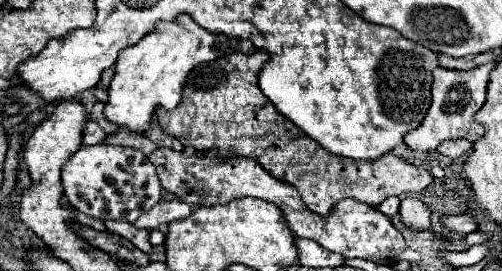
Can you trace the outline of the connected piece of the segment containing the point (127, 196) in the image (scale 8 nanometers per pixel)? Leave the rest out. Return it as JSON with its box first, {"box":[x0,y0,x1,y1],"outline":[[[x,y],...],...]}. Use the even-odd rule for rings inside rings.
{"box":[61,144,163,222],"outline":[[[83,144],[63,164],[61,184],[63,184],[63,194],[67,196],[73,208],[101,220],[135,222],[137,216],[145,214],[161,200],[163,192],[157,178],[157,170],[143,152],[135,148],[109,146],[109,144],[95,144],[95,146]]]}

